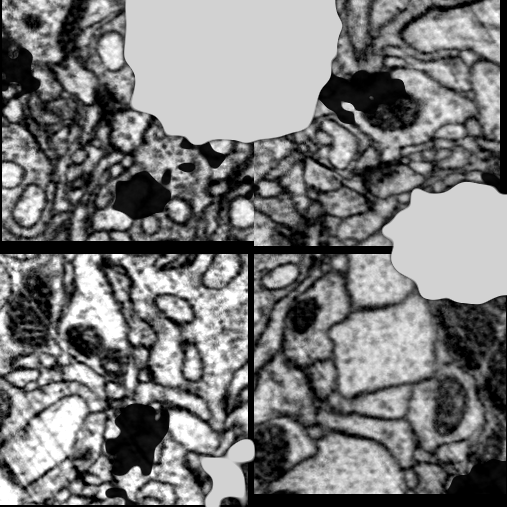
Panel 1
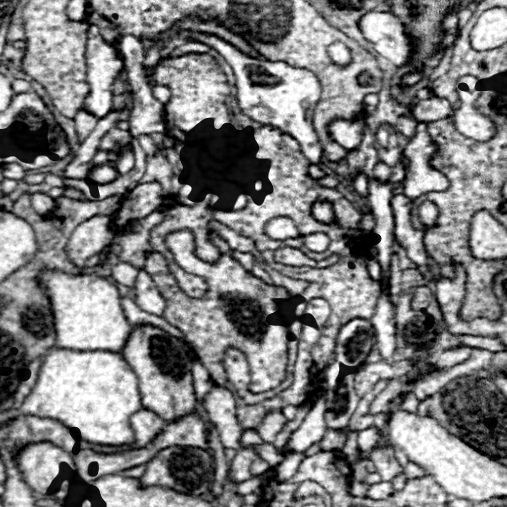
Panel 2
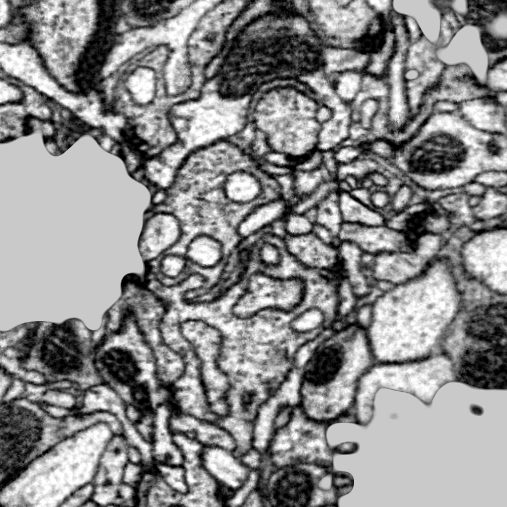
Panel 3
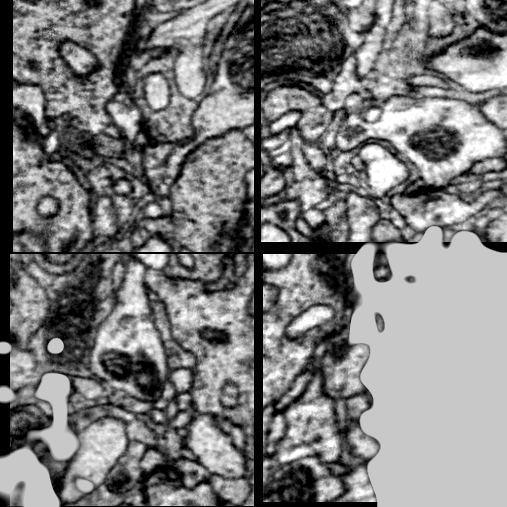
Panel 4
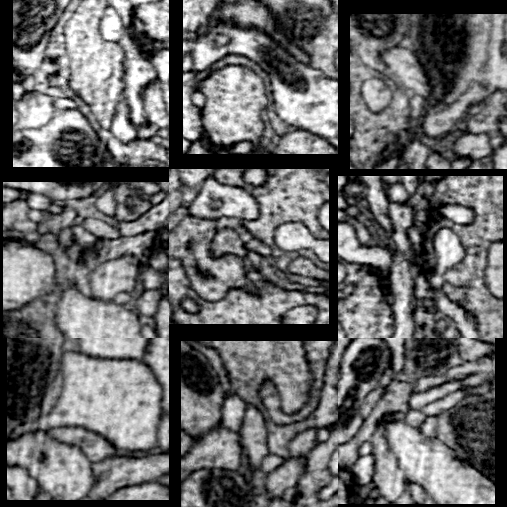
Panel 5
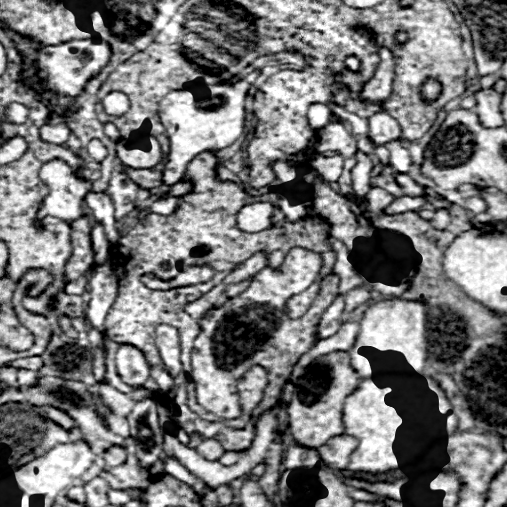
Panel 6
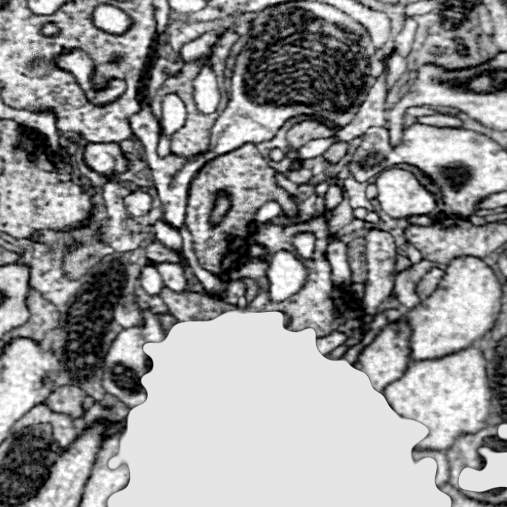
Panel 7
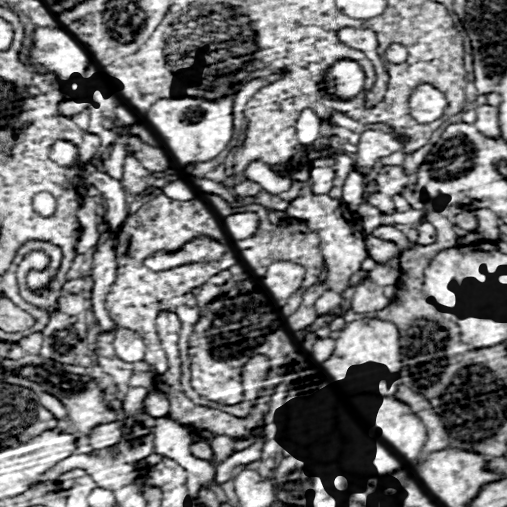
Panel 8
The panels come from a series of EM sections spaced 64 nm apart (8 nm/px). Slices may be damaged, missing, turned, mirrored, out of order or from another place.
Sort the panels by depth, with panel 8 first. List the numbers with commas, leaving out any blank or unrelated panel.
8, 6, 2, 5, 3, 1, 4, 7

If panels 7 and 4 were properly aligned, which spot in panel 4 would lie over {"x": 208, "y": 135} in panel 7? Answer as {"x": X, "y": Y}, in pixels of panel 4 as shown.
{"x": 192, "y": 116}

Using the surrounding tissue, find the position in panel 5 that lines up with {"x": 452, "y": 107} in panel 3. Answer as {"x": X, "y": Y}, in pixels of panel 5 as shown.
{"x": 67, "y": 105}

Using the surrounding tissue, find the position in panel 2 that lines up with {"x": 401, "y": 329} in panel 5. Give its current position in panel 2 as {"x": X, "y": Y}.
{"x": 385, "y": 299}

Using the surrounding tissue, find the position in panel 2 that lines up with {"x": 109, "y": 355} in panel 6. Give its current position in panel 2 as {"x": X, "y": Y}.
{"x": 376, "y": 331}

